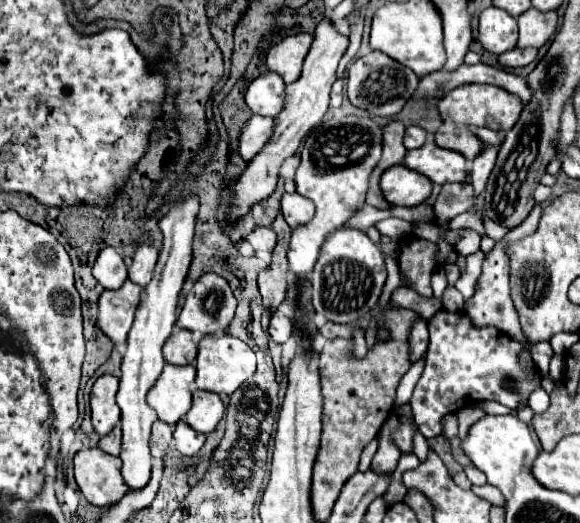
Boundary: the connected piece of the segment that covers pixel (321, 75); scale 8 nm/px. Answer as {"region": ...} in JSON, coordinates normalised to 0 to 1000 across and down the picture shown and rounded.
{"region":[[[559,33],[541,63],[541,82],[528,105],[524,117],[524,132],[514,155],[493,163],[493,201],[490,212],[483,220],[476,220],[472,228],[472,258],[462,270],[462,277],[431,308],[431,315],[424,319],[424,327],[414,335],[410,350],[407,350],[407,365],[403,365],[403,388],[400,400],[393,403],[393,419],[403,426],[410,415],[424,411],[428,400],[445,388],[448,380],[462,377],[472,361],[476,361],[476,338],[483,327],[483,315],[490,312],[493,300],[507,296],[517,270],[524,266],[524,258],[545,243],[555,224],[566,212],[566,197],[569,197],[569,170],[572,159],[579,155],[579,132],[583,132],[583,117],[590,113],[590,105],[600,94],[600,71],[579,59],[579,48]]]}

